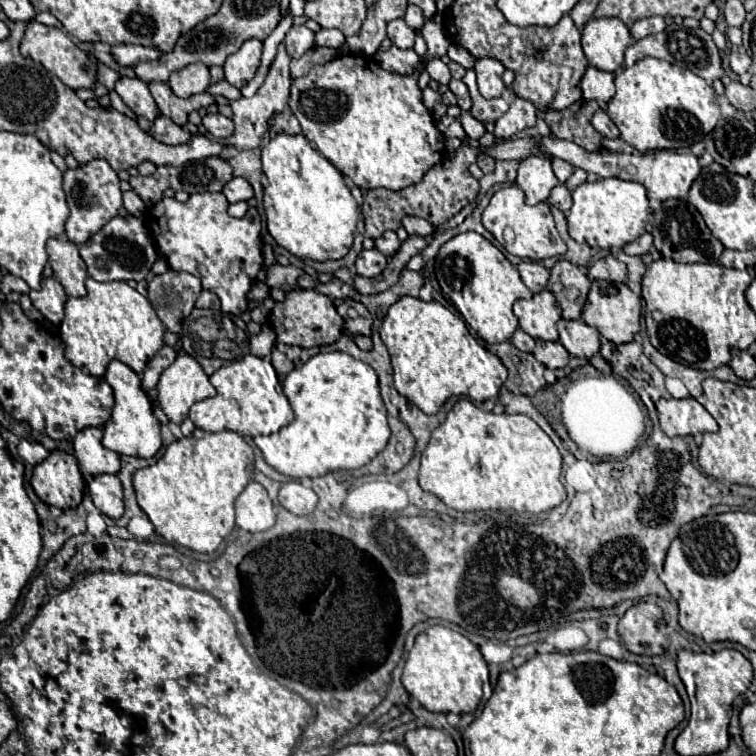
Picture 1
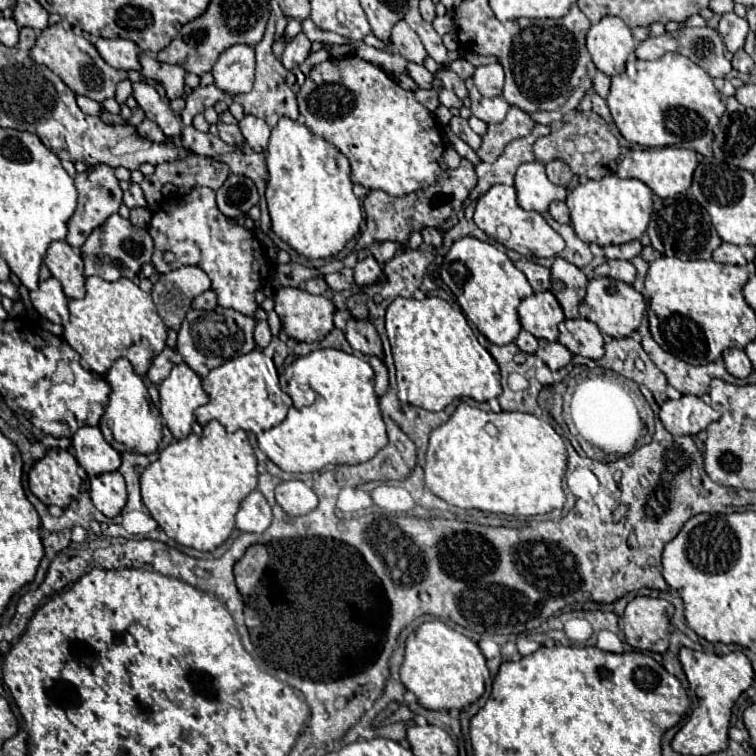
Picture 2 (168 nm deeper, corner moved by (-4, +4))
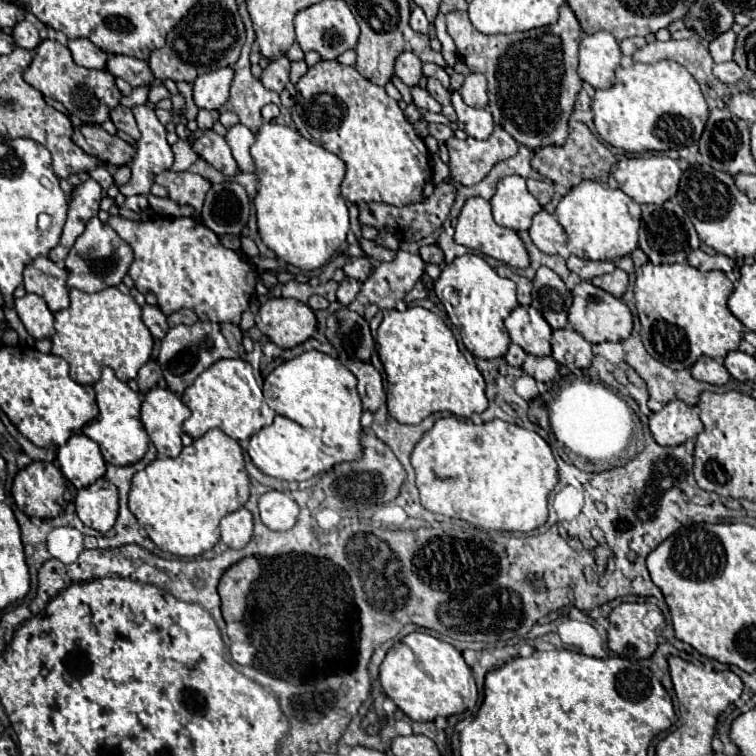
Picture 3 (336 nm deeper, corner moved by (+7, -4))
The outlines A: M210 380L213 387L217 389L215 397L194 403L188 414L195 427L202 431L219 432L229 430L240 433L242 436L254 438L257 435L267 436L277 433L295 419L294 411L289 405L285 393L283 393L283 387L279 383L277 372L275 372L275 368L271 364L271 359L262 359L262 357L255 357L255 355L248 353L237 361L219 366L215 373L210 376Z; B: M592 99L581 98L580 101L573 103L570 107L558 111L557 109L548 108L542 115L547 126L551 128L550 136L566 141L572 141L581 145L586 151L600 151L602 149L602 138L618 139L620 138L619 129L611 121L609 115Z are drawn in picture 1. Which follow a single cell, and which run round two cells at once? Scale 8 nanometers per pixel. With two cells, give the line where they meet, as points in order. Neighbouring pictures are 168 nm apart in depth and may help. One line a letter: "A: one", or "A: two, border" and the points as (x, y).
A: one
B: two, border (599, 108), (592, 116), (590, 123), (602, 137)

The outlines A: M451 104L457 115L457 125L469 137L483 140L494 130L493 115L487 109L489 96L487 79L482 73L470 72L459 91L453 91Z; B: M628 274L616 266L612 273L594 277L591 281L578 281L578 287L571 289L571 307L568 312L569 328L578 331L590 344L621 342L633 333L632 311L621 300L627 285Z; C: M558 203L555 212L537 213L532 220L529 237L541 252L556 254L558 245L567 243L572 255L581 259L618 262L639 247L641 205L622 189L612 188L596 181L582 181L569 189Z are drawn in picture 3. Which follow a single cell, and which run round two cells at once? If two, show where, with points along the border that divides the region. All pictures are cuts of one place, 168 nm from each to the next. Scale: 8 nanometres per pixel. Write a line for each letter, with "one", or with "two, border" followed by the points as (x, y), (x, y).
A: two, border (459, 91), (459, 95), (467, 104), (486, 108)
B: two, border (590, 281), (599, 288), (603, 288), (620, 298)
C: two, border (553, 213), (567, 236), (567, 242)

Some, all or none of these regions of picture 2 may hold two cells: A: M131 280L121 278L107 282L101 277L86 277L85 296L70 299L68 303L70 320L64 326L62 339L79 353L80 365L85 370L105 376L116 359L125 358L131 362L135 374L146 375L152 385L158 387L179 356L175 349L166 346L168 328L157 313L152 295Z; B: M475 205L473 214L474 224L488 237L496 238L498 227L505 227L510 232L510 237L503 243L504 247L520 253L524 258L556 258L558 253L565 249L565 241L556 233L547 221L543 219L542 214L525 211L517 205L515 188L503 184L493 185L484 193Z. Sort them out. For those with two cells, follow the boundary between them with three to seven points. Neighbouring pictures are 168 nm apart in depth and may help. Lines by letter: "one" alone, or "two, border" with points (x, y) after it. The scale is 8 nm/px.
A: two, border (165, 345), (152, 359), (146, 374)
B: one

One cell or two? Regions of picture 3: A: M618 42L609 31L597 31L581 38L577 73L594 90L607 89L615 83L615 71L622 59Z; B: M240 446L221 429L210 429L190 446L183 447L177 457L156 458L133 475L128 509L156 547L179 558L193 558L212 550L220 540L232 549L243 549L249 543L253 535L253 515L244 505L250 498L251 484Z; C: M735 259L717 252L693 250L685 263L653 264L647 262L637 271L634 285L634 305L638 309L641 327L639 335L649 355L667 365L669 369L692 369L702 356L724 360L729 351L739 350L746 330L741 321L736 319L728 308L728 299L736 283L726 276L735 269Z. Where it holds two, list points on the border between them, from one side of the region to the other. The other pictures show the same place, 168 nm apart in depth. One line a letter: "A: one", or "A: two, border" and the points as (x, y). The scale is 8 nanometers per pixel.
A: one
B: two, border (243, 507), (240, 506), (229, 512), (218, 523), (221, 539)
C: two, border (687, 262), (702, 271), (719, 269), (725, 274)

